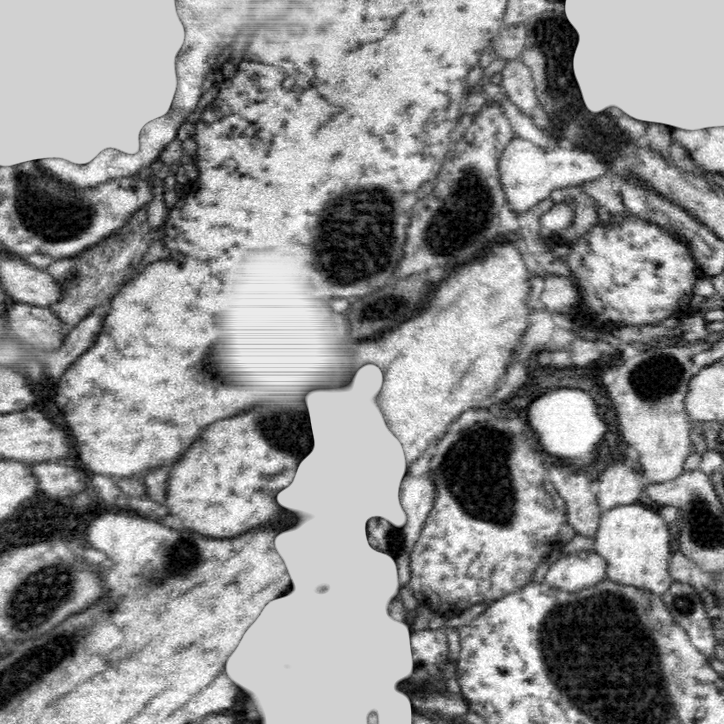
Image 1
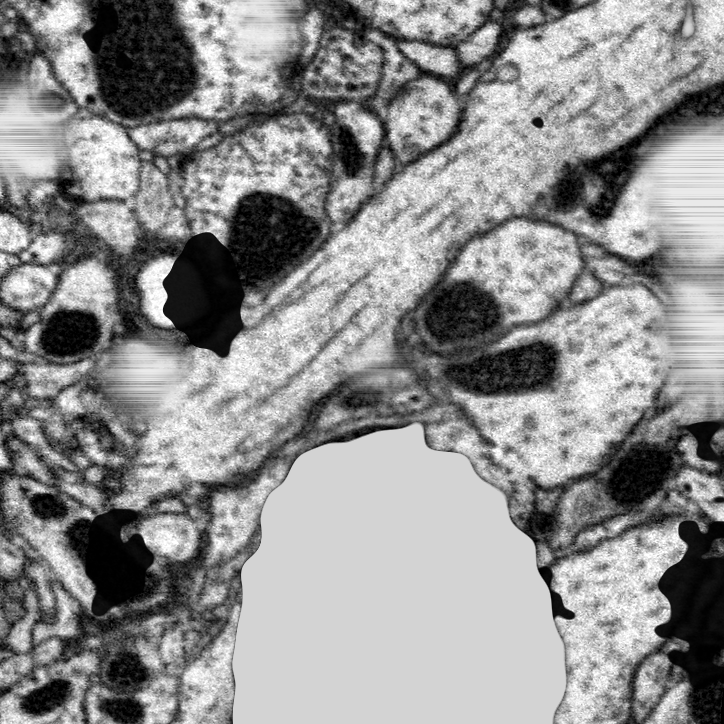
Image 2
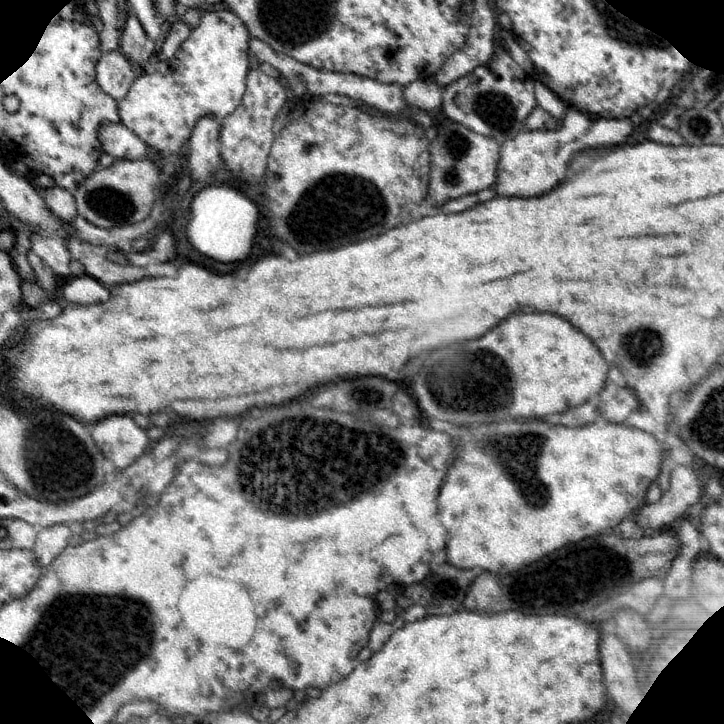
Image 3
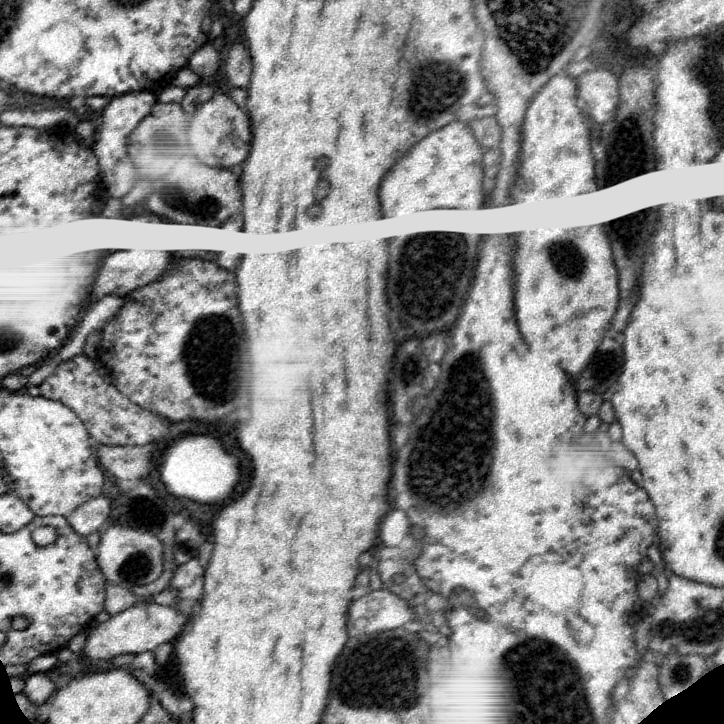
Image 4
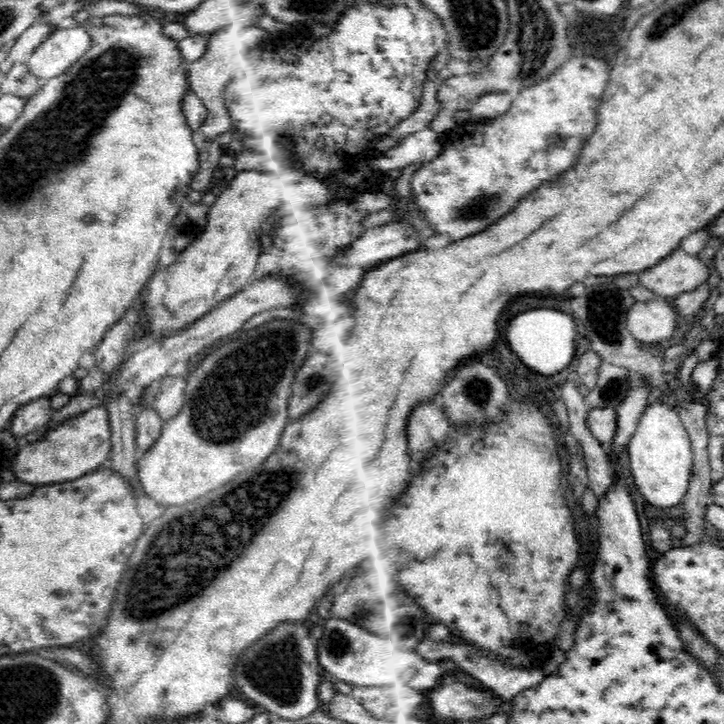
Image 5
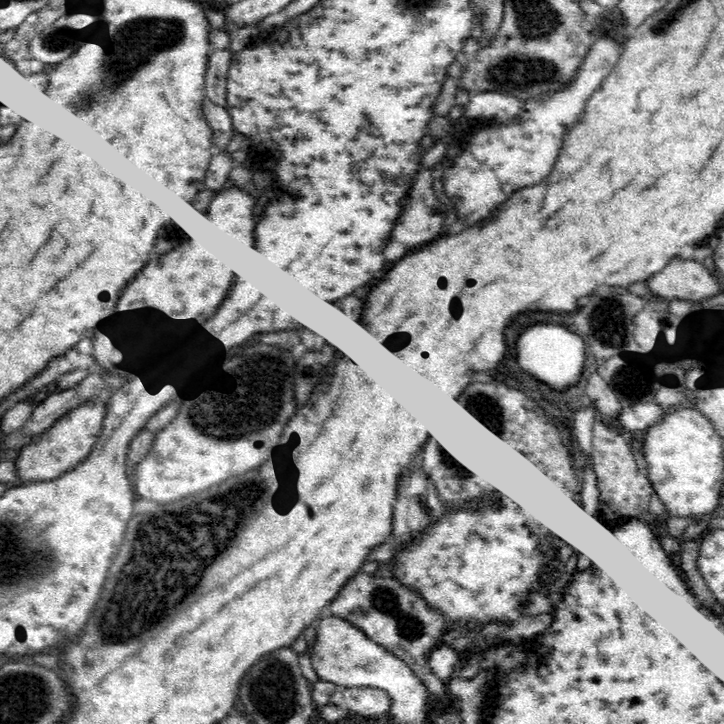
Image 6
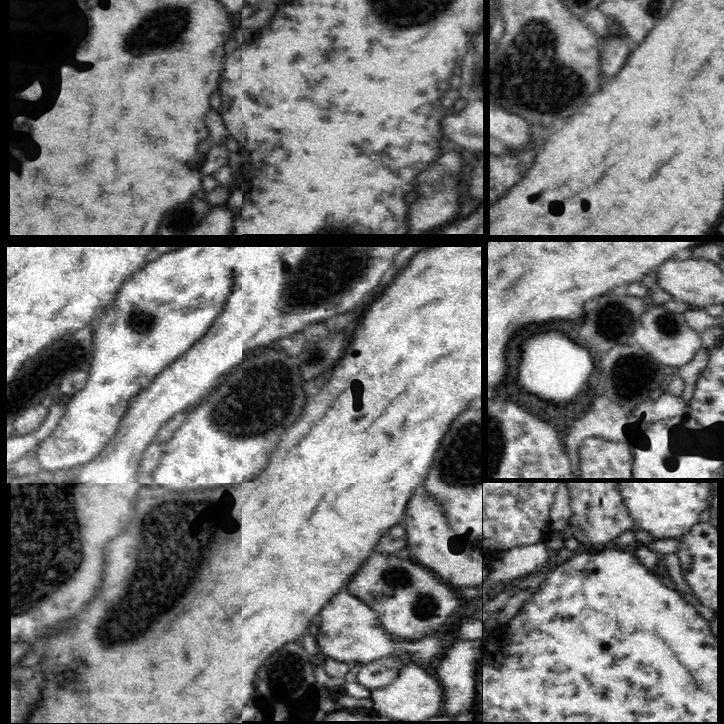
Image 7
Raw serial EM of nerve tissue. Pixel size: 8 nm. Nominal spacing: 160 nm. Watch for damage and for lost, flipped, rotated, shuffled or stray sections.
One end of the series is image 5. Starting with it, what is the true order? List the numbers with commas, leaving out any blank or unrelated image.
5, 6, 7, 4, 3, 2, 1

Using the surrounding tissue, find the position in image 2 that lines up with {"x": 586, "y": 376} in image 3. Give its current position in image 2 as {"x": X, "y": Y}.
{"x": 565, "y": 268}

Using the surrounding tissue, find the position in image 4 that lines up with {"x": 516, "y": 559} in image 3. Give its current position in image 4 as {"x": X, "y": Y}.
{"x": 603, "y": 291}

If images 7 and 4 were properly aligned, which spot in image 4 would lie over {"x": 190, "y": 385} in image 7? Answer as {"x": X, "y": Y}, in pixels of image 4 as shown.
{"x": 504, "y": 244}

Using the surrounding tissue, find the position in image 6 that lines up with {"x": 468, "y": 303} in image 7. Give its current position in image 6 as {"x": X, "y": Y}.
{"x": 475, "y": 292}

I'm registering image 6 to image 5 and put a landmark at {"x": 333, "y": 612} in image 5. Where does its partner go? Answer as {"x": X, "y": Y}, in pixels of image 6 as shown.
{"x": 322, "y": 618}

